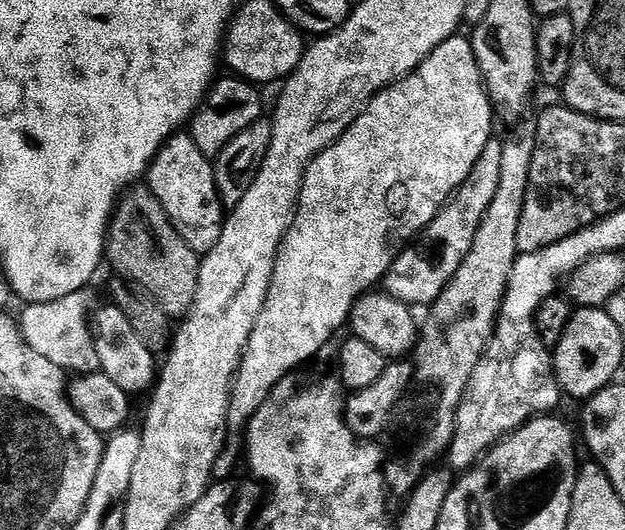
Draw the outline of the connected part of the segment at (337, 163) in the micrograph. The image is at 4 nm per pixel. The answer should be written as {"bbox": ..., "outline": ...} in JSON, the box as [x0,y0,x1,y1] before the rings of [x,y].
{"bbox":[229,34,495,425],"outline":[[[458,34],[447,42],[443,42],[410,76],[404,76],[396,84],[391,84],[388,88],[378,92],[366,104],[364,112],[355,118],[351,127],[330,148],[319,153],[309,164],[303,178],[293,224],[281,244],[281,249],[277,251],[277,261],[267,294],[267,302],[263,302],[259,322],[255,326],[255,330],[251,330],[251,338],[245,347],[237,376],[233,380],[233,393],[229,399],[230,425],[246,425],[250,417],[254,416],[258,409],[265,405],[266,400],[274,395],[273,390],[284,376],[291,375],[300,364],[305,364],[312,356],[319,355],[328,346],[329,339],[340,328],[344,329],[348,325],[349,315],[357,299],[364,296],[366,292],[376,289],[384,281],[386,274],[389,273],[389,267],[393,265],[393,257],[406,251],[410,247],[408,244],[416,236],[420,237],[424,233],[425,227],[435,219],[442,206],[451,199],[453,193],[467,178],[467,174],[471,174],[471,166],[475,166],[475,162],[479,162],[479,154],[483,154],[483,146],[487,146],[487,142],[494,139],[493,111],[495,111],[495,105],[489,98],[489,92],[485,89],[485,77],[481,75],[481,67],[473,49],[473,41],[466,37],[464,40],[463,36]]]}

